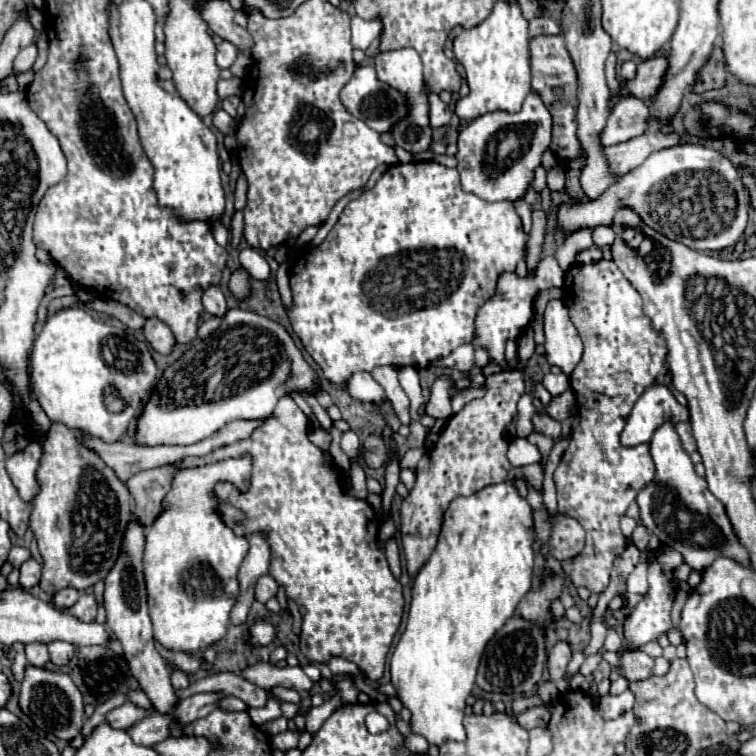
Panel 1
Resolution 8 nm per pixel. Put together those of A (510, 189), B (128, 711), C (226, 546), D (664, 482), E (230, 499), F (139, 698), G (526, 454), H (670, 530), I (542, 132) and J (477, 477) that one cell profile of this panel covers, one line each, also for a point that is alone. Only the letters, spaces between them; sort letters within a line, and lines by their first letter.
A I
B
C
D H
E
F
G
J

